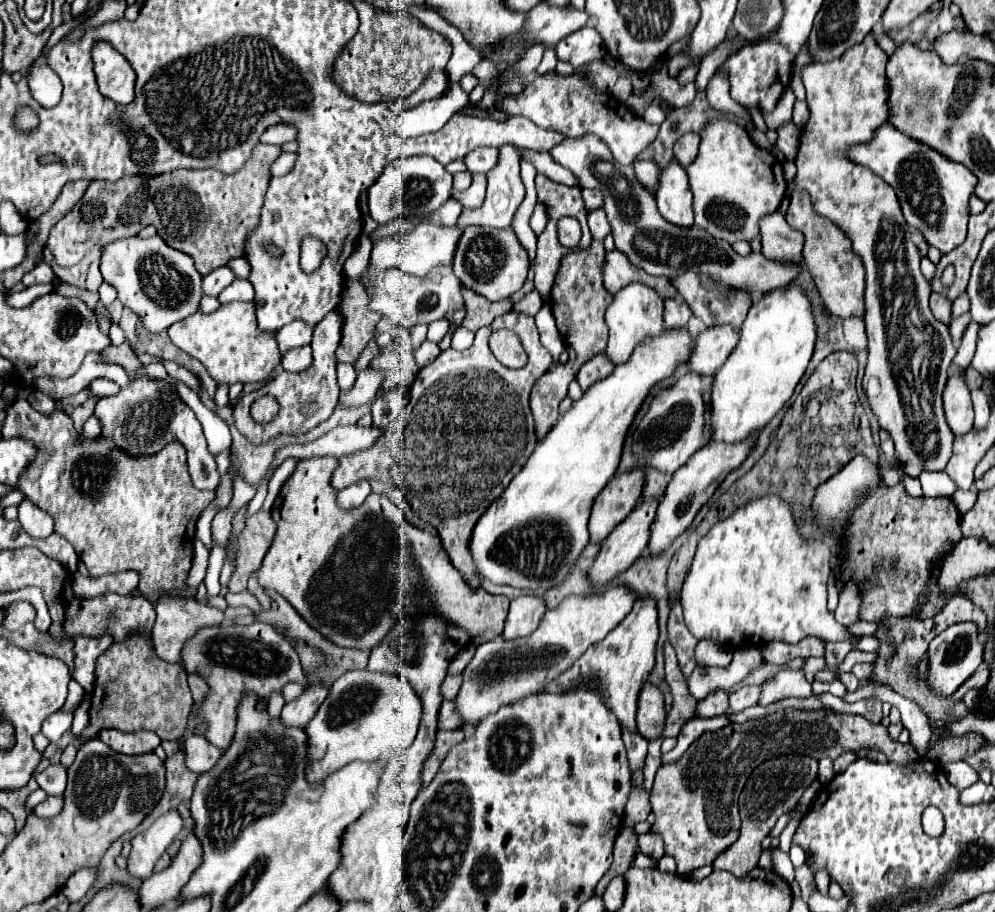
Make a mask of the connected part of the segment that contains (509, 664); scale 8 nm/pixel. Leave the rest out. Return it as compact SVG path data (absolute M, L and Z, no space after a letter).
M609 587L601 595L587 595L587 597L567 597L557 609L551 609L545 613L539 627L527 635L517 639L505 639L503 635L497 635L495 639L483 643L477 647L471 663L461 673L463 683L455 697L455 713L465 721L465 729L475 727L483 717L495 713L503 705L511 705L515 701L521 701L527 695L537 695L539 691L545 691L549 683L553 683L563 671L567 671L591 645L599 643L633 607L635 593L625 587Z

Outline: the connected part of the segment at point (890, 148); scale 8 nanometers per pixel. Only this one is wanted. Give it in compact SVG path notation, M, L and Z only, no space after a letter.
M891 123L881 125L873 141L851 147L849 159L869 167L895 189L907 223L917 227L925 235L927 243L937 247L941 253L949 253L963 243L969 219L967 201L977 185L977 177L965 165L947 161L947 157L939 155L935 149L899 133Z

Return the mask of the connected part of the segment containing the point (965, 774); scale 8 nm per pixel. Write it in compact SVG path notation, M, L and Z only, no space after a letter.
M965 761L945 765L945 775L947 775L947 781L955 787L969 787L979 781L979 773L971 769L971 765Z

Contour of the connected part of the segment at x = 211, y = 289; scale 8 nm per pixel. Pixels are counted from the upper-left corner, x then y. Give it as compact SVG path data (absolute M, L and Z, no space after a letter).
M223 265L203 277L203 293L217 297L233 281L235 281L235 273L227 265Z

